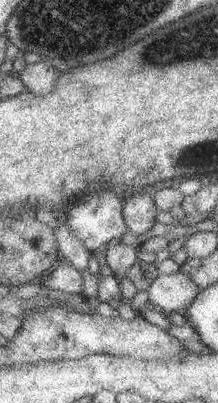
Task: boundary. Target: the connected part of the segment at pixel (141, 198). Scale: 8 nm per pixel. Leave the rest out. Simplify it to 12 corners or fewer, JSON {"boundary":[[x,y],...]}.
{"boundary":[[135,191],[124,202],[132,234],[154,228],[159,209],[152,194]]}

